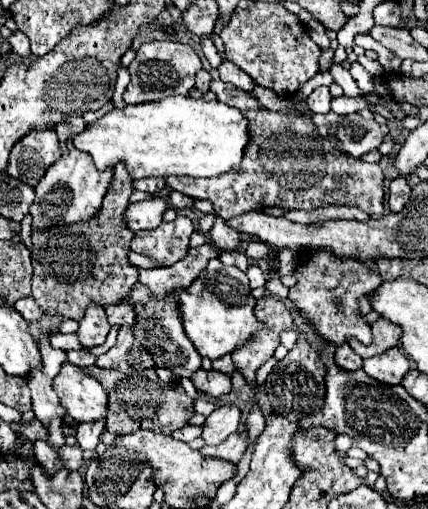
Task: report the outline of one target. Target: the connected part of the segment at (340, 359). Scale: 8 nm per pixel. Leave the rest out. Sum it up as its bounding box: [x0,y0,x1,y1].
[334,344,362,372]

